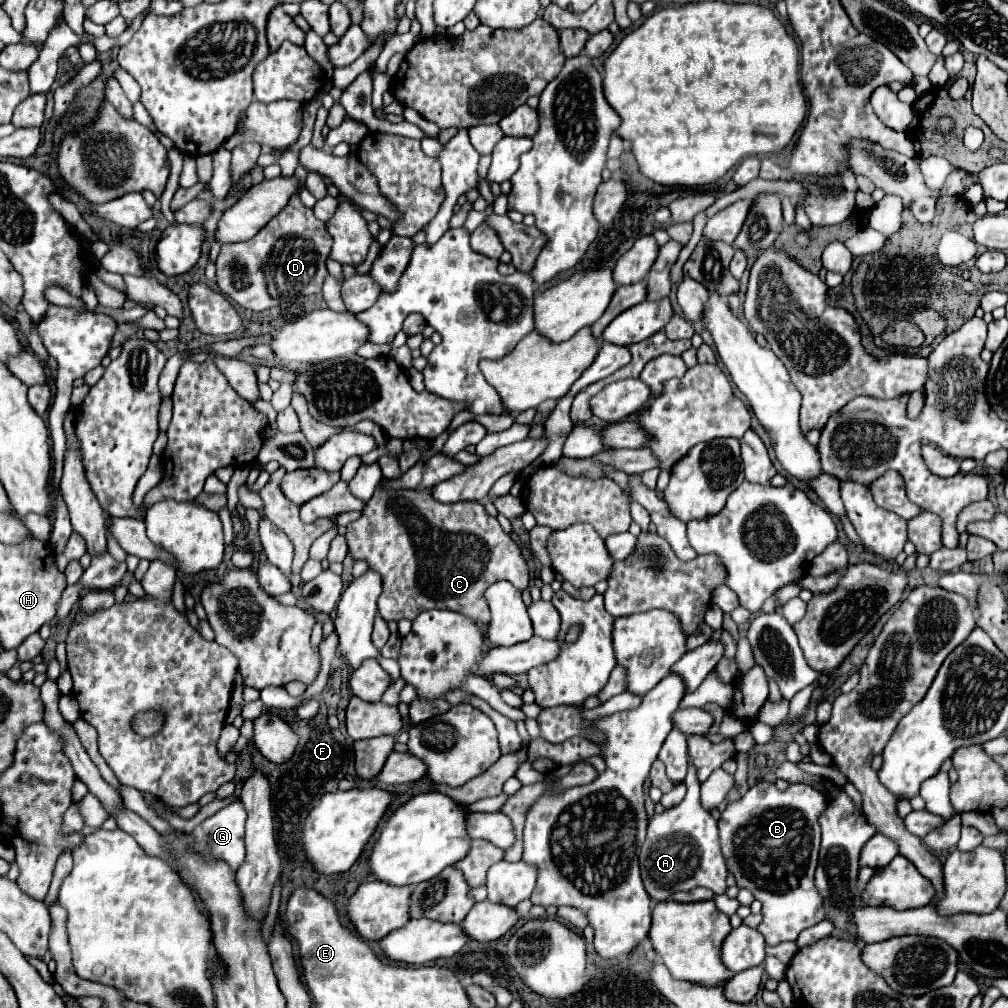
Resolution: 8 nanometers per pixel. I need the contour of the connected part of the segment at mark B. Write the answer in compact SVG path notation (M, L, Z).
M762 781L750 787L742 799L728 803L726 809L720 811L718 829L722 855L738 887L748 889L762 901L764 921L758 929L768 945L796 941L800 931L824 919L820 893L816 893L814 885L820 849L818 817L824 805L828 805L828 799L810 785L794 783L788 785L786 791L778 791L774 783Z

